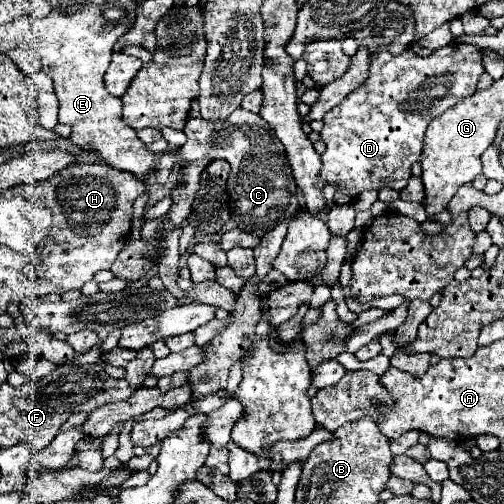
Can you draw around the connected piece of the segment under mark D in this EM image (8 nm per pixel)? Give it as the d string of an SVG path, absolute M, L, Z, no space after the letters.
M458 43L450 47L436 49L428 57L420 57L414 51L406 49L404 53L392 57L390 53L372 53L370 57L370 75L368 79L354 89L342 103L330 109L324 115L322 141L326 143L326 153L322 155L322 177L336 185L334 203L346 205L352 203L362 191L380 191L384 187L402 191L412 177L412 165L422 155L422 137L428 123L442 115L446 109L454 107L458 101L472 97L476 93L476 83L482 77L482 51L476 45Z

